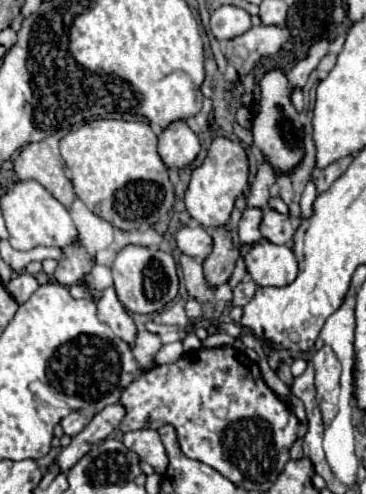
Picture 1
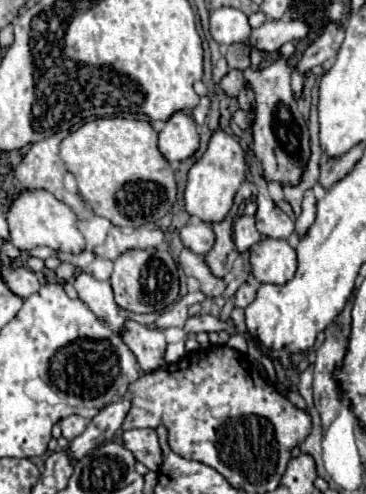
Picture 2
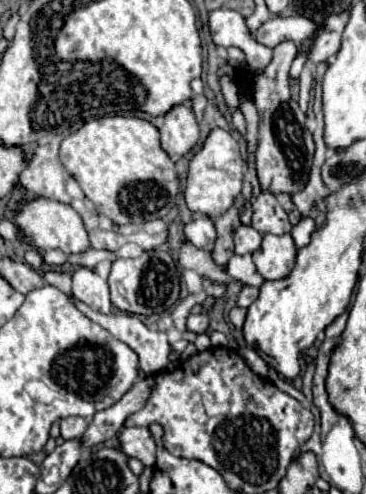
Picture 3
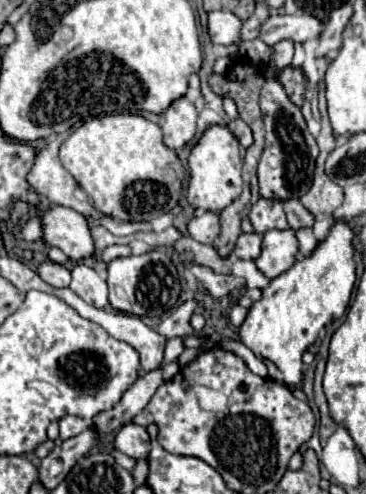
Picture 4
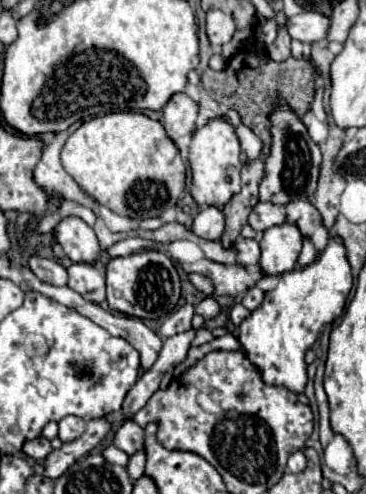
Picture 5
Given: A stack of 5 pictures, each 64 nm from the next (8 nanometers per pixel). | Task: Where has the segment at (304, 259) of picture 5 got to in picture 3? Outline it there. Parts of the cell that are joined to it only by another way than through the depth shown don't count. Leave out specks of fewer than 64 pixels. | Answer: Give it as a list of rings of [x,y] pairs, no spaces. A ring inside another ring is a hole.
[[[310,218],[300,220],[300,224],[296,224],[296,226],[292,228],[292,238],[294,238],[296,246],[298,246],[298,248],[308,246],[312,232],[314,232],[314,220],[310,220]]]

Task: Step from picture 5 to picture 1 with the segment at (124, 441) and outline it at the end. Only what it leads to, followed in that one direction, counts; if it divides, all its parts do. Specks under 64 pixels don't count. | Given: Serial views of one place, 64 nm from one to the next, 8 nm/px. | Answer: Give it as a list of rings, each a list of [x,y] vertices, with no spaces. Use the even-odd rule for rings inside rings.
[[[144,428],[144,430],[134,430],[134,432],[126,432],[124,440],[122,440],[128,448],[132,448],[140,460],[148,462],[156,474],[162,474],[164,468],[168,466],[168,458],[164,452],[164,446],[160,444],[160,436],[156,430]]]

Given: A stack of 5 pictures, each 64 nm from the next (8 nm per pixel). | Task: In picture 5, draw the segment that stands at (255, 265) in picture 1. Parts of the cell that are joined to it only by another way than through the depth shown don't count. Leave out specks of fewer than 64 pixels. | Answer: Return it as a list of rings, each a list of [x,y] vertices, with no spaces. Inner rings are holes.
[[[286,220],[280,226],[268,228],[260,240],[262,270],[274,276],[290,272],[296,266],[300,248],[302,248],[302,234],[296,228],[296,224]]]

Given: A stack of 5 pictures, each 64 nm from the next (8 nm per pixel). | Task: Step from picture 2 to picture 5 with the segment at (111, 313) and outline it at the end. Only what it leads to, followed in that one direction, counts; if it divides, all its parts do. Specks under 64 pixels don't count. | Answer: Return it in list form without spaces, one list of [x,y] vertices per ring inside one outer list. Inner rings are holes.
[[[72,264],[66,268],[68,286],[84,296],[88,302],[100,304],[104,300],[104,276],[88,264]]]

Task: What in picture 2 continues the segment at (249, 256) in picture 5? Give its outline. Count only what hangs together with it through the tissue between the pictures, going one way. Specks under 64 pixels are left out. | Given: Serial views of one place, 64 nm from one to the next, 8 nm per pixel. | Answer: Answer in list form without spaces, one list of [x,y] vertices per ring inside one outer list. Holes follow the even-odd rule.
[[[240,216],[234,224],[234,242],[236,242],[238,252],[248,252],[260,240],[262,236],[256,230],[254,216]]]

